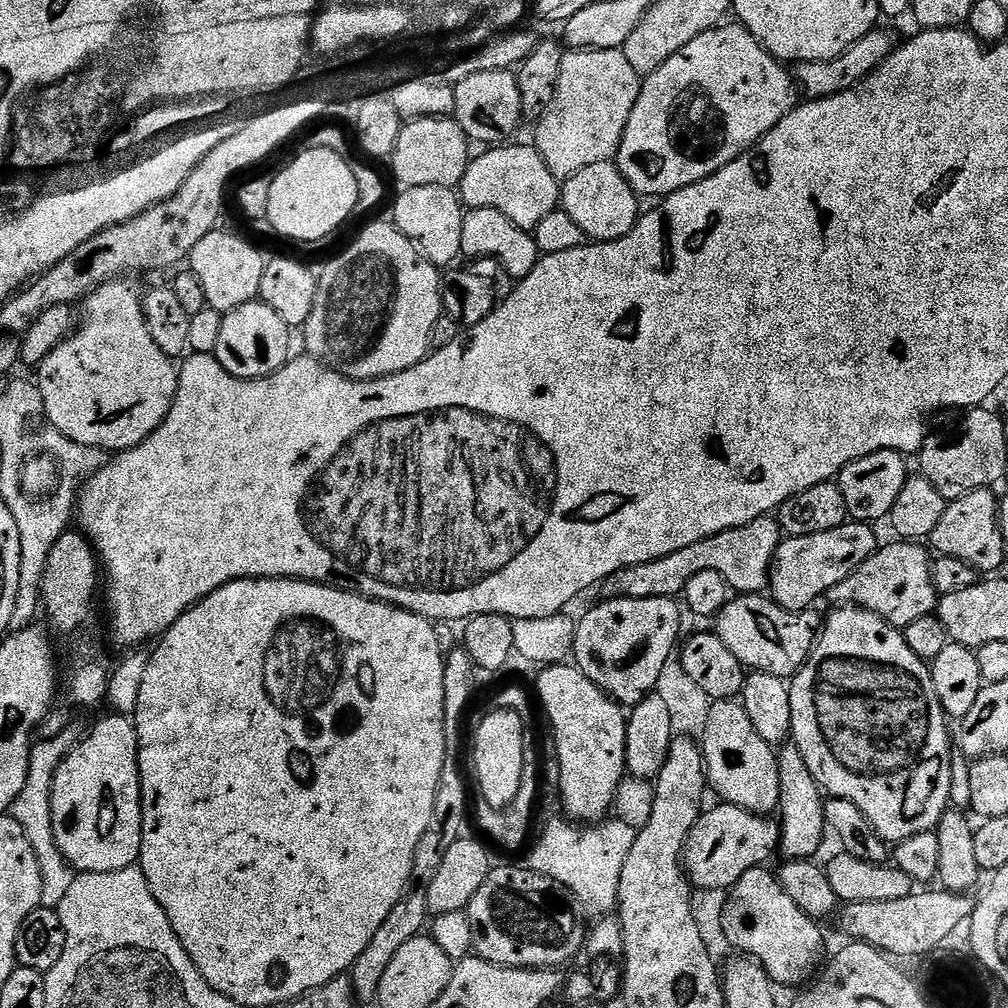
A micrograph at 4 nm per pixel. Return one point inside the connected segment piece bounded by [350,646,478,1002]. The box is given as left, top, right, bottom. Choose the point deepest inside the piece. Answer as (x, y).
(406, 921)

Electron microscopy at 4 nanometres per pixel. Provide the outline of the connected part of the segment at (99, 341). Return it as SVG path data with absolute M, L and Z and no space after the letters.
M128 278L111 280L85 296L84 316L82 312L78 327L38 365L38 387L47 423L66 434L66 438L82 446L103 448L108 454L124 452L150 438L162 426L166 414L170 414L178 390L177 365L150 338L144 317L144 297L141 289L136 289L130 281Z

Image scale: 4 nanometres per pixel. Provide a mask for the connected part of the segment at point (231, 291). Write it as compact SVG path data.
M217 230L206 234L198 246L194 246L190 257L190 270L202 282L206 290L208 307L220 313L233 312L238 306L253 303L259 297L266 256L254 245L232 232Z

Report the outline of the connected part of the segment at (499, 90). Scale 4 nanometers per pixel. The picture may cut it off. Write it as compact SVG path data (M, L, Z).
M486 70L482 74L470 74L461 84L455 85L456 90L456 123L462 126L462 130L468 136L469 141L481 140L484 146L496 146L507 136L512 136L516 132L516 127L522 121L520 110L520 91L516 81L516 72L512 70Z

